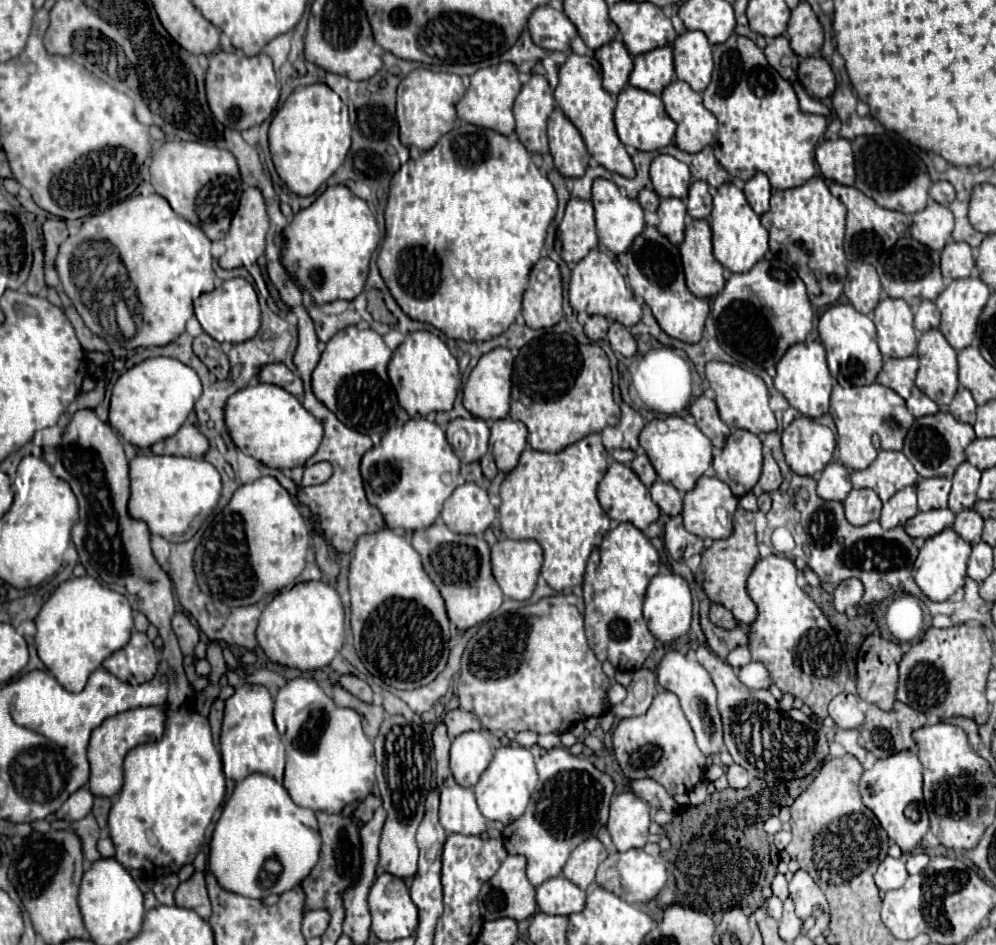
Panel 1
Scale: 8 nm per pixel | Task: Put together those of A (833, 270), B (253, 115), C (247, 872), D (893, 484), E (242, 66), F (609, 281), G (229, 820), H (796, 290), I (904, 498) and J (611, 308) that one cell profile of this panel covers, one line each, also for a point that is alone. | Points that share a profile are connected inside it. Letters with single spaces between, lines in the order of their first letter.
A
B E
C G
D
F J
H
I

